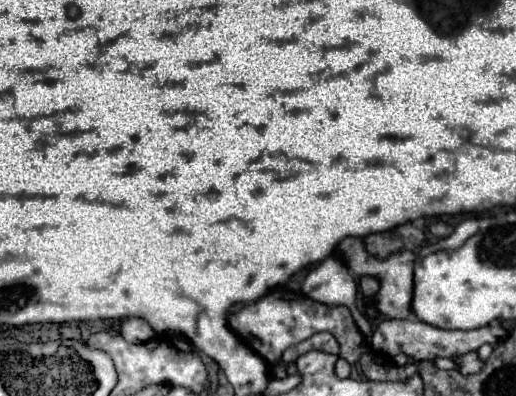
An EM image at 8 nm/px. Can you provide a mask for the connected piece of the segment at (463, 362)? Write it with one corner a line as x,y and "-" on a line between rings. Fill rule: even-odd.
467,353
467,355
461,355
455,357
455,361
459,363
459,371
463,375
469,375
469,373
477,373
481,367
483,367
483,361
477,359
477,353

